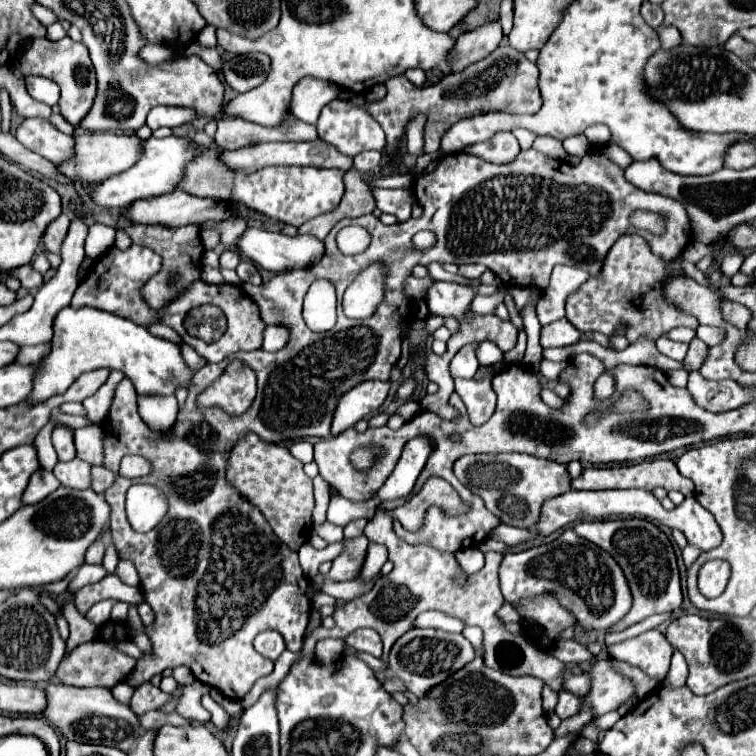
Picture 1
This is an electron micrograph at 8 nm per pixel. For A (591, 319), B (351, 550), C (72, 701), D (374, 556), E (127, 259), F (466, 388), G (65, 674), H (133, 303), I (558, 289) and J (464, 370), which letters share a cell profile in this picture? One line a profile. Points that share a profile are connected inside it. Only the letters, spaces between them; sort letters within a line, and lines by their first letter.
A
B
C
D
E H
F
G
I
J

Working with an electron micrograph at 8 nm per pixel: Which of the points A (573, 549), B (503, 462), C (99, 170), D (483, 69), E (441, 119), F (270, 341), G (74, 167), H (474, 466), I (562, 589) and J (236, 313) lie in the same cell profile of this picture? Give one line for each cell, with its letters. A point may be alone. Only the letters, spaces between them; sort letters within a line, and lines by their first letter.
A I
B H
C G
D E
F
J

